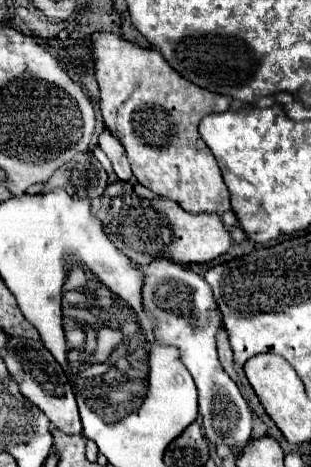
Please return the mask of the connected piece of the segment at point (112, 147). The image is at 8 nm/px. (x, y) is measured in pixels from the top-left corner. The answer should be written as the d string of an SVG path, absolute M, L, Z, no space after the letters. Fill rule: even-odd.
M103 131L101 137L99 137L99 147L103 149L103 153L109 157L117 177L121 181L131 181L133 179L133 173L131 173L131 167L129 167L129 161L127 161L127 155L125 155L125 149L123 145L109 133L109 131Z

